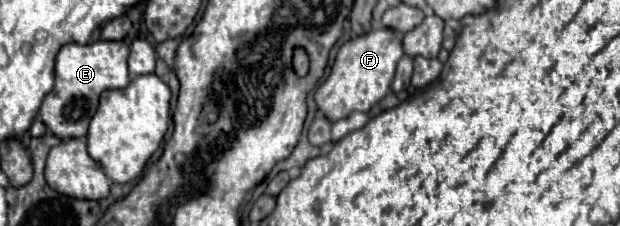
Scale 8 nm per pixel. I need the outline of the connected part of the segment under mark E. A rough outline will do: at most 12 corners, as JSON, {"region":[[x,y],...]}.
{"region":[[66,44],[40,120],[88,134],[104,90],[124,88],[128,44]]}

